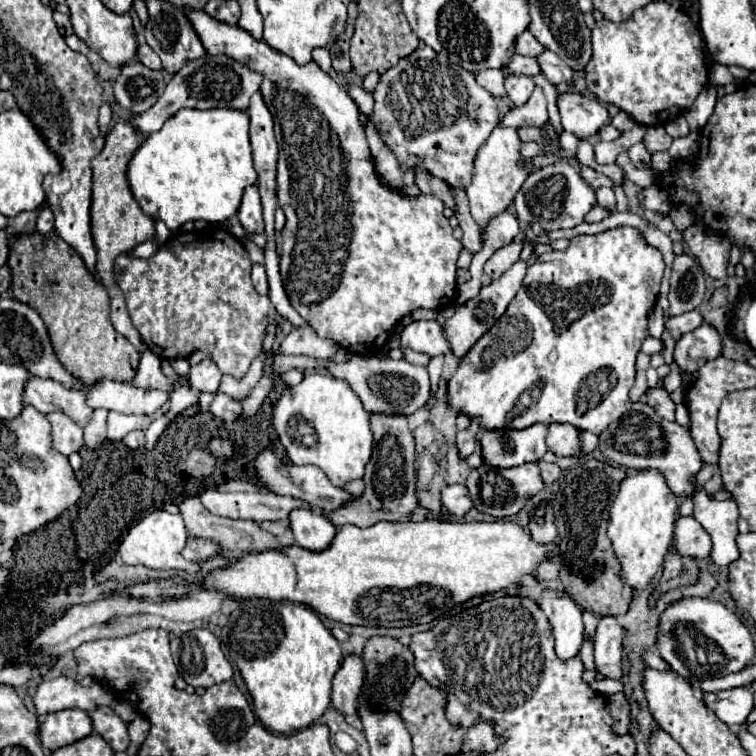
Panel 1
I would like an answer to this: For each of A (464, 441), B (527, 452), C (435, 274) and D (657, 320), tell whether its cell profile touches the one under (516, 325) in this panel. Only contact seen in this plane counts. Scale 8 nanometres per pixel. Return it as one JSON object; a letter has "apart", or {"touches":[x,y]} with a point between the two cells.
{"A":{"touches":[477,422]},"B":{"touches":[517,429]},"C":"apart","D":{"touches":[647,319]}}

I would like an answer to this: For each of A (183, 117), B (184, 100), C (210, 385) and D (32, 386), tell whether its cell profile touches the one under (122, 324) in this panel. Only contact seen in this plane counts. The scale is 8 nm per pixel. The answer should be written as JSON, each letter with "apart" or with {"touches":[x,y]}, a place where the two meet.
{"A":{"touches":[130,186]},"B":{"touches":[137,128]},"C":"apart","D":"apart"}

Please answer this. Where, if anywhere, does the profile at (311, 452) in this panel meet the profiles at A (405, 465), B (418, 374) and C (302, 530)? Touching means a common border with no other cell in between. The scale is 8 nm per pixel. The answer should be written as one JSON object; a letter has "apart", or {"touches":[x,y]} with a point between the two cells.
{"A":{"touches":[372,445]},"B":{"touches":[341,378]},"C":"apart"}

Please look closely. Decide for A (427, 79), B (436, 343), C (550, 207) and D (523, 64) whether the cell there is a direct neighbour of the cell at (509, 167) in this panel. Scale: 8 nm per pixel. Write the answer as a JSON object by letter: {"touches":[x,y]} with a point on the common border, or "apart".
{"A":{"touches":[476,154]},"B":"apart","C":{"touches":[528,175]},"D":"apart"}

